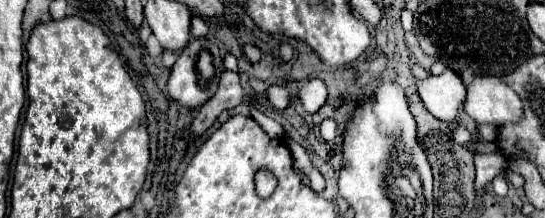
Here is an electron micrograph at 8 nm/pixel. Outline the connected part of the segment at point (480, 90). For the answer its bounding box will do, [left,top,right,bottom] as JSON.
[464,73,524,127]

